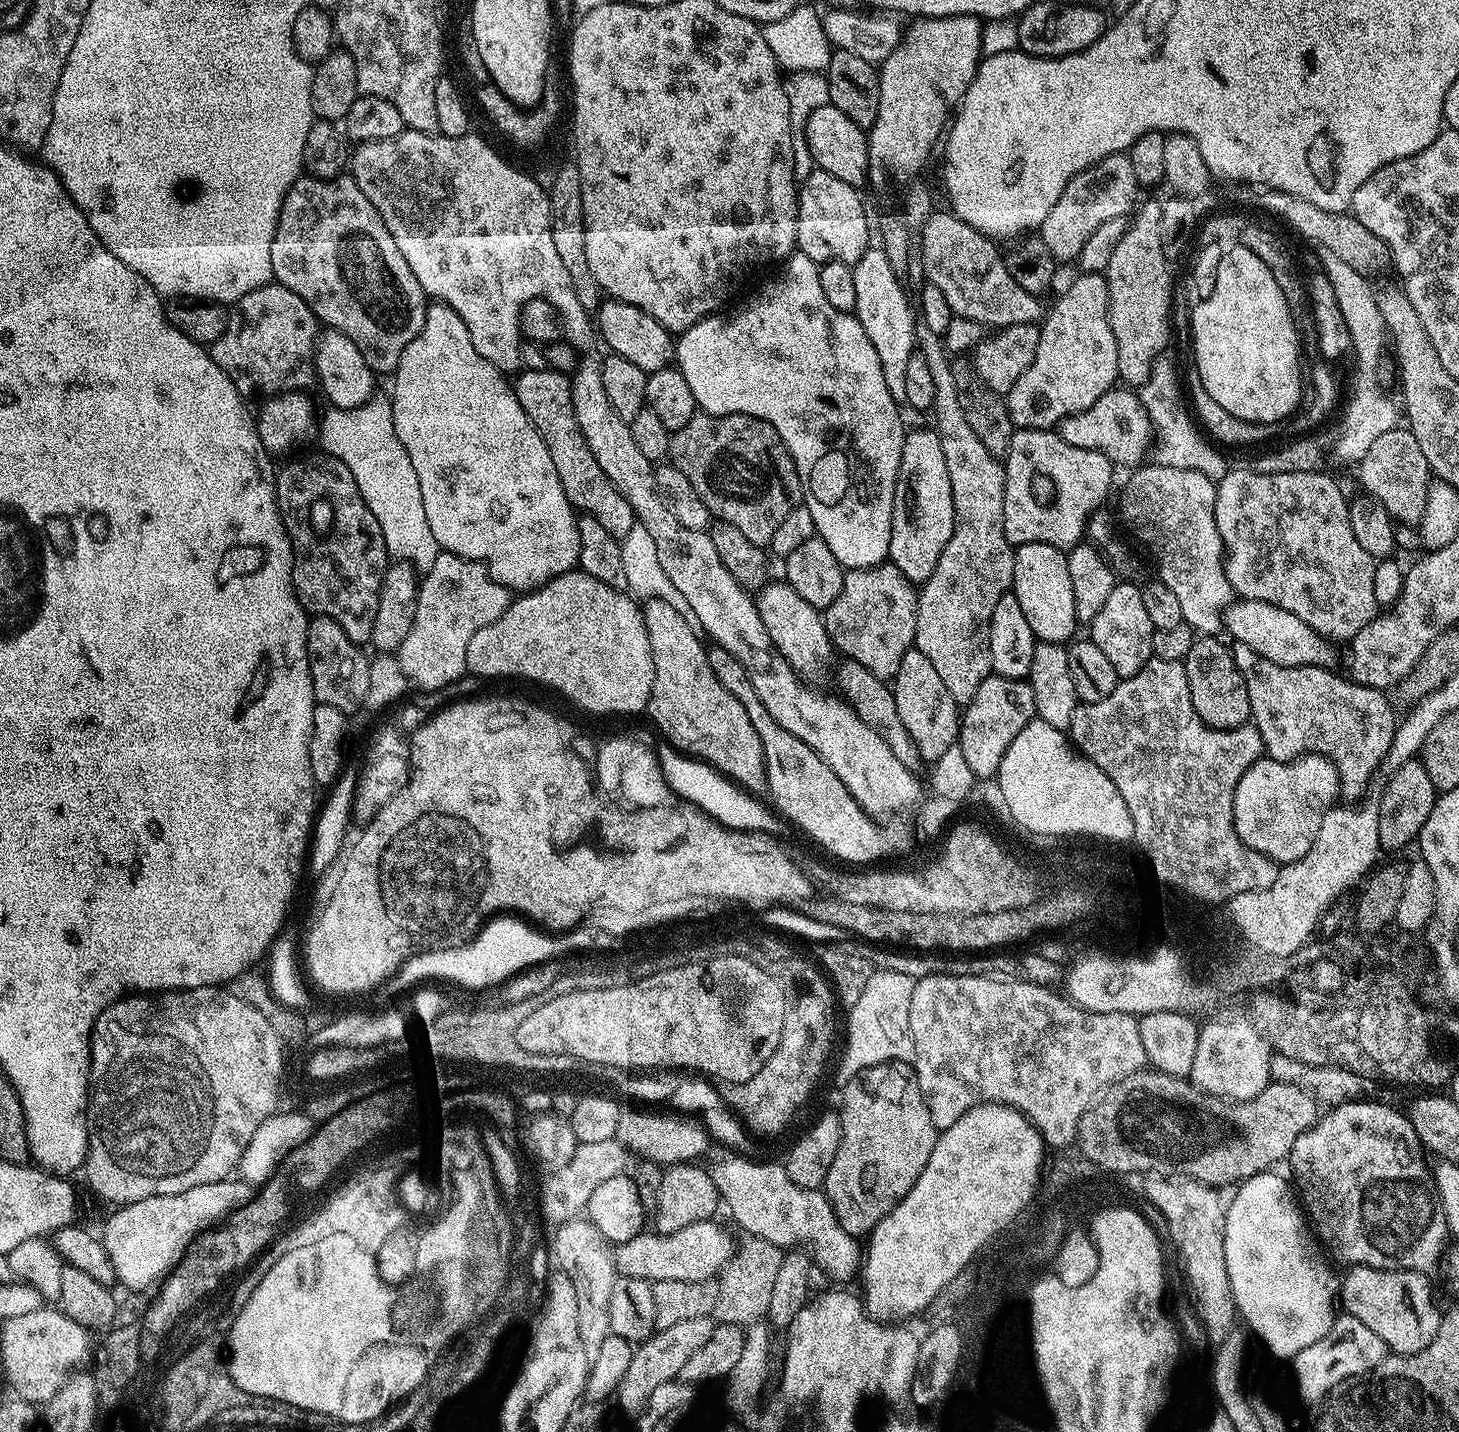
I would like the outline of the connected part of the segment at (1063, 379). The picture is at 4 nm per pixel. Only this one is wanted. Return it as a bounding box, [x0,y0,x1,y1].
[1006,272,1118,429]

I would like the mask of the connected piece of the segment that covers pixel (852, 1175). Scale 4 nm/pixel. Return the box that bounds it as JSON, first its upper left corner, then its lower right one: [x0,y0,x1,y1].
[822,1060,938,1238]

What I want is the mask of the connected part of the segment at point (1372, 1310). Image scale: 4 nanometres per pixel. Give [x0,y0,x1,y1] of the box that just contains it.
[1338,1266,1441,1356]

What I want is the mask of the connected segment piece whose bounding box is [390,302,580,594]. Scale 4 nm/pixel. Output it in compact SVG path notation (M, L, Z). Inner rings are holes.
M439 302L429 303L426 318L422 322L422 330L418 330L414 342L410 342L406 350L402 350L402 358L391 380L390 399L394 414L394 434L398 434L398 442L402 442L406 454L410 454L414 474L418 474L418 486L422 486L422 506L426 506L426 522L430 522L430 531L434 533L438 546L443 551L453 552L467 560L478 560L485 564L493 578L516 594L534 592L554 578L573 571L580 562L577 513L562 490L562 482L558 482L558 470L554 470L554 458L550 458L550 450L546 450L546 442L542 442L530 418L526 418L526 410L522 410L516 397L516 389L510 383L509 377L494 366L490 366L490 362L486 362L486 358L482 358L482 354L474 350L474 342L470 342L470 330L466 330L466 322L462 322L462 318L458 318L458 314L450 310L450 306Z

